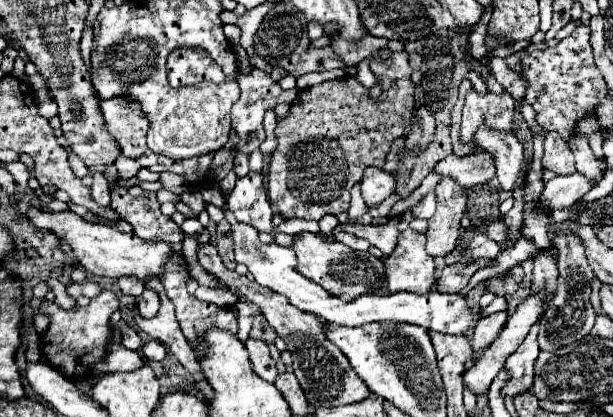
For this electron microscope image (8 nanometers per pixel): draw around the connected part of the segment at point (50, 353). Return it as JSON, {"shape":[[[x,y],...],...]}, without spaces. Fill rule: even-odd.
{"shape":[[[103,290],[99,296],[95,296],[89,302],[89,306],[85,306],[85,308],[73,306],[71,310],[65,310],[65,308],[57,306],[55,302],[43,300],[39,312],[43,316],[47,316],[47,320],[49,320],[45,332],[41,334],[41,342],[45,342],[45,344],[41,344],[45,360],[53,368],[57,368],[65,378],[69,378],[73,382],[81,382],[81,380],[85,380],[85,376],[91,382],[107,376],[107,372],[93,374],[93,368],[95,368],[95,364],[105,362],[105,358],[109,354],[109,346],[111,346],[109,318],[115,310],[119,310],[119,298],[109,290]]]}

